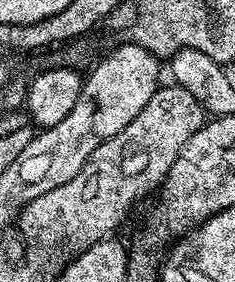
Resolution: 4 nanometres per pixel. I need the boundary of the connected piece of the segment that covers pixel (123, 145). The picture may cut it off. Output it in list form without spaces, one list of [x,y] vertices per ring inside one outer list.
[[[161,85],[154,96],[150,96],[146,108],[142,108],[118,136],[110,136],[110,140],[90,152],[90,160],[82,164],[82,172],[78,172],[74,180],[24,205],[22,219],[26,236],[34,239],[39,235],[44,246],[56,242],[56,246],[68,246],[68,250],[80,250],[80,246],[90,248],[95,242],[105,241],[111,235],[108,233],[131,212],[132,205],[163,183],[174,160],[178,160],[182,148],[186,148],[186,140],[190,140],[205,121],[204,105],[194,100],[186,88]]]

